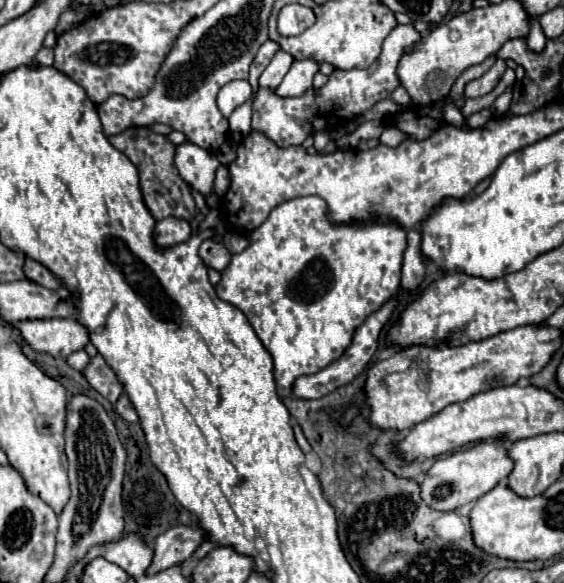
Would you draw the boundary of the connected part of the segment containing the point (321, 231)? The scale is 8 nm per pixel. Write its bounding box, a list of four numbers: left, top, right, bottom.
[216,196,406,398]

